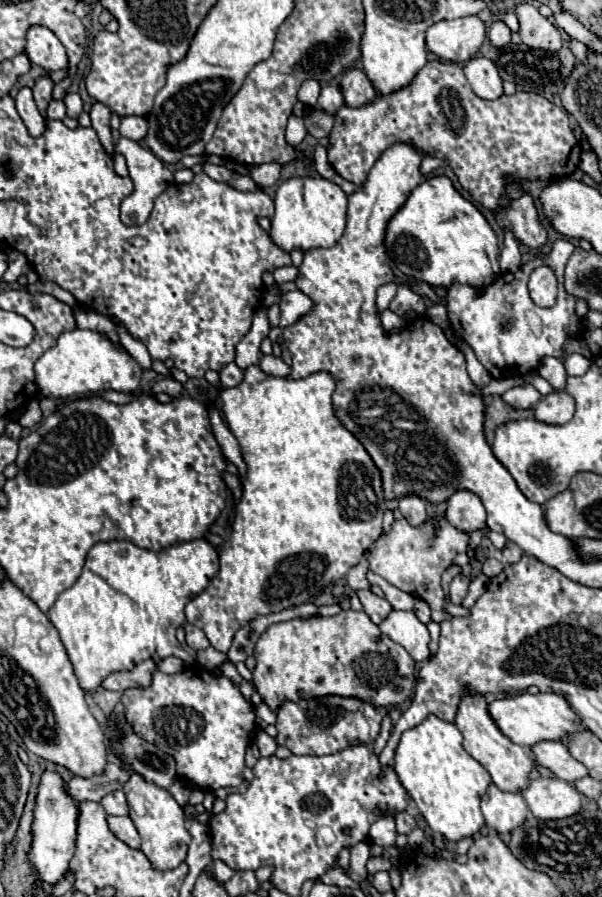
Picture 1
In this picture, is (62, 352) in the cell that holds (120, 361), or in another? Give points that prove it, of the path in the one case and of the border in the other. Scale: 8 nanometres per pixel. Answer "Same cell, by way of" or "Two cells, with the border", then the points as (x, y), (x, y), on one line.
Same cell, by way of (105, 355), (77, 358)

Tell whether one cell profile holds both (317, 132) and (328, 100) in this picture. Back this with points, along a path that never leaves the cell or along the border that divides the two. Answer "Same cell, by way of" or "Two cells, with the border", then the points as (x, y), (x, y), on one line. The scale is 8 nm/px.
Two cells, with the border (314, 107), (316, 110), (321, 110), (322, 112), (327, 112), (328, 114), (335, 115)

